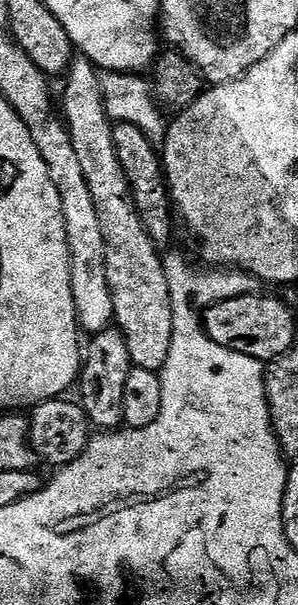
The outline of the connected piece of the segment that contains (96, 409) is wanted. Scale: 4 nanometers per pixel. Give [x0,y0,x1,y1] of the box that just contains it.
[77,325,133,433]

